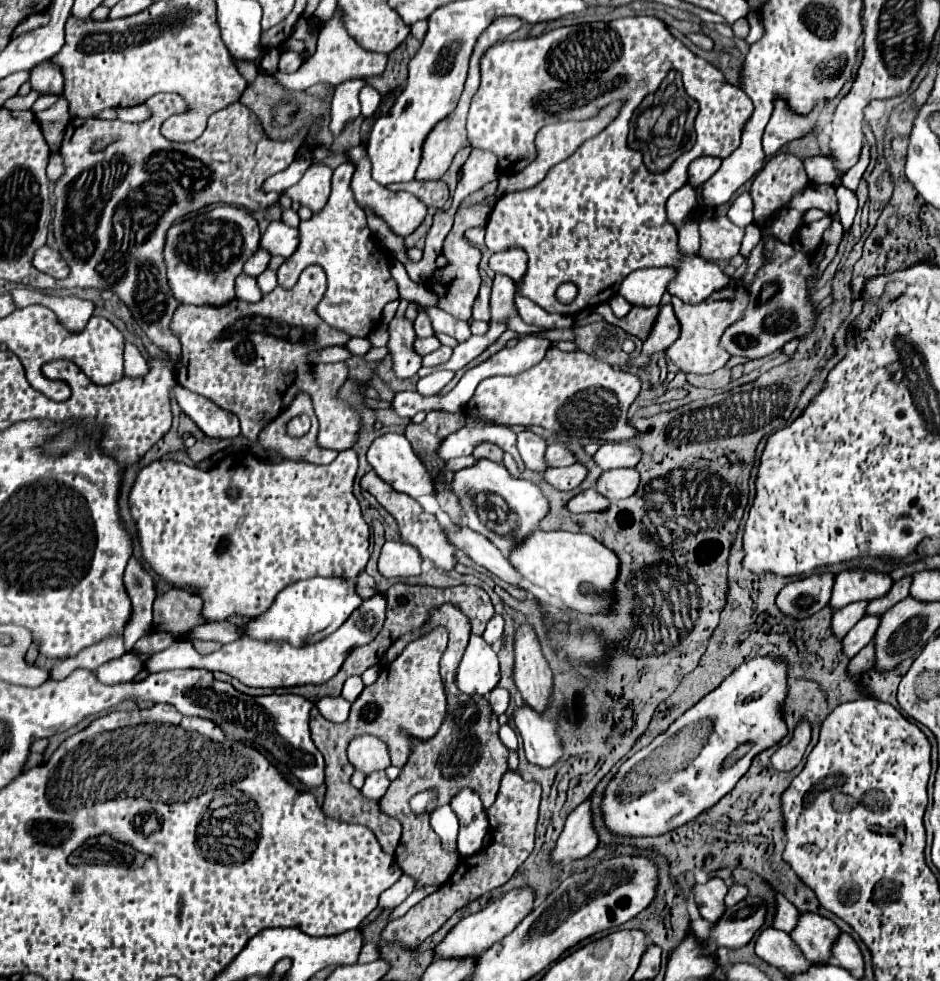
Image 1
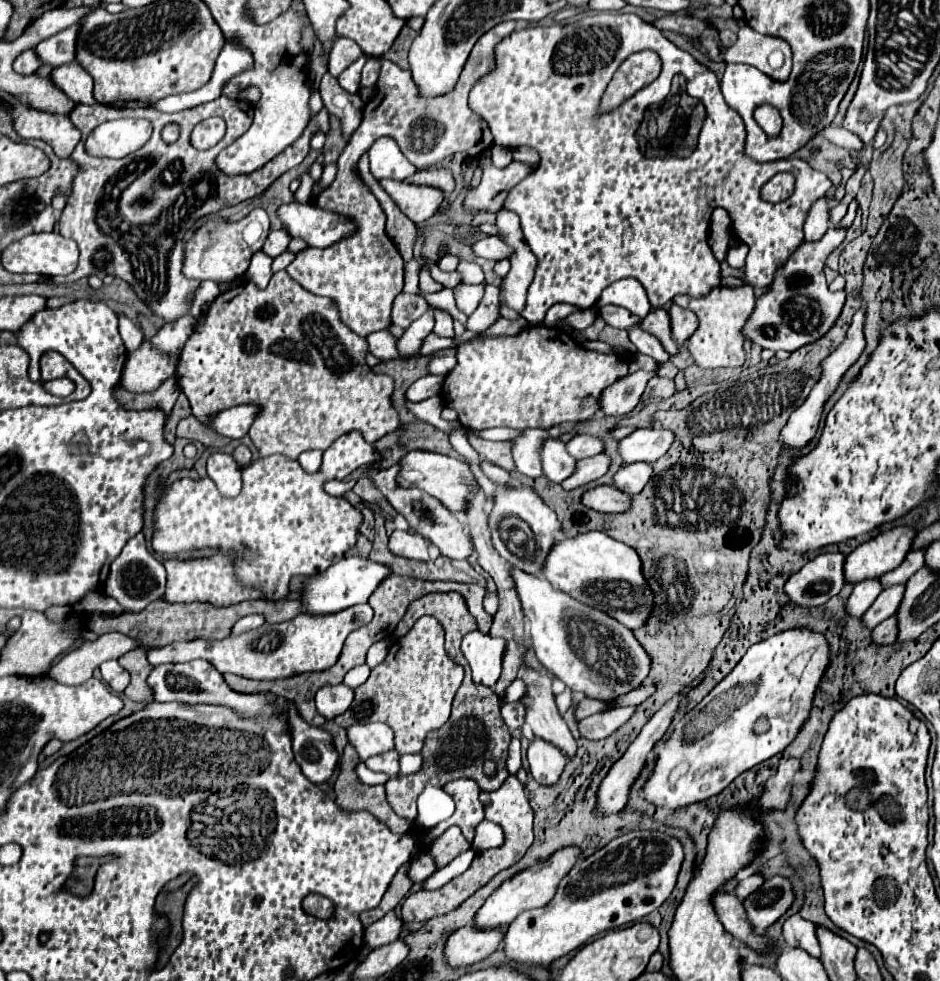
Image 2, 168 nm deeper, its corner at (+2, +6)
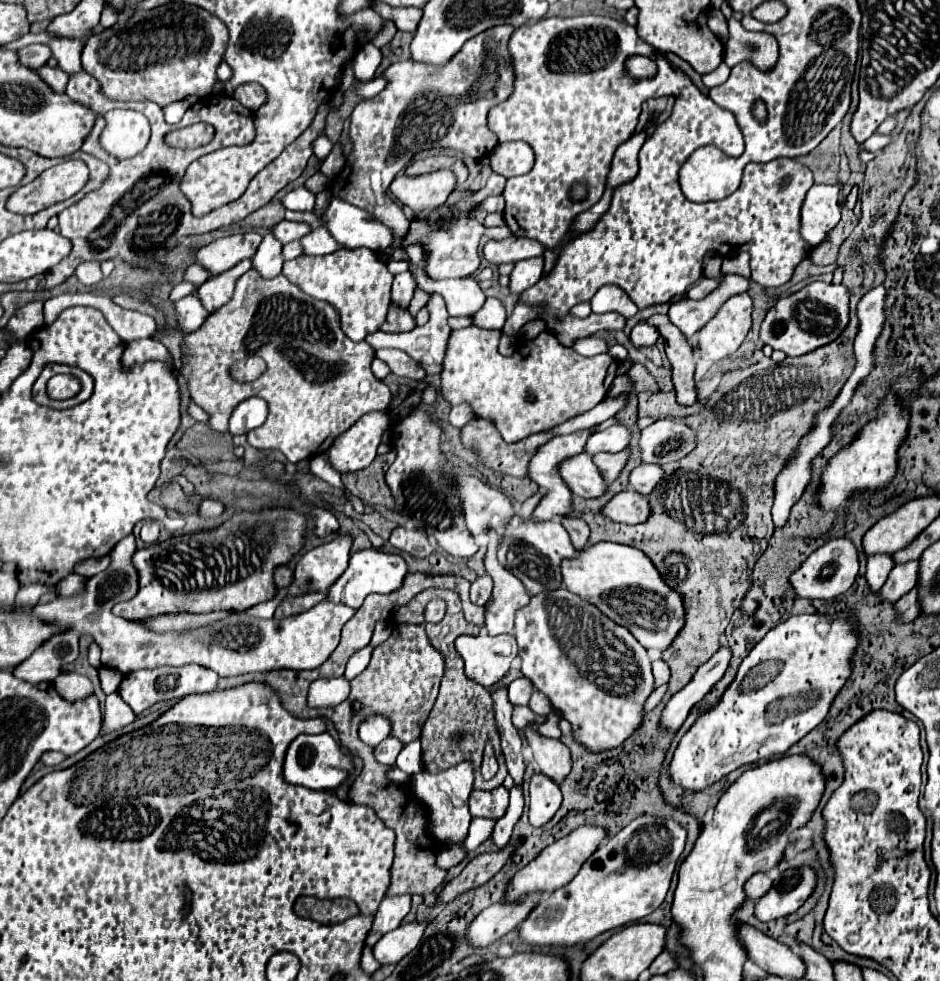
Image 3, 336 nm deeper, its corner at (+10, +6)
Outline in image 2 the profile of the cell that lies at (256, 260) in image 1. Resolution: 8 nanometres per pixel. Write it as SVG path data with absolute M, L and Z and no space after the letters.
M274 230L268 234L268 240L264 242L262 252L268 254L270 258L276 258L278 254L282 254L286 250L288 242L290 242L290 236L286 234L286 230Z

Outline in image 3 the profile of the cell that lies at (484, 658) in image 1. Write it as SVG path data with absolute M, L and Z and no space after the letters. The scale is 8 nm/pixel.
M458 636L456 650L466 662L466 676L484 688L500 682L518 654L515 636Z

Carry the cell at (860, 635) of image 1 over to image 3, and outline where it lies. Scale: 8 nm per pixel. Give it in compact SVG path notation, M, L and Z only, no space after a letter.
M910 560L908 564L894 566L886 584L880 588L882 600L890 600L890 602L900 600L906 592L910 592L916 586L918 572L920 572L920 560Z

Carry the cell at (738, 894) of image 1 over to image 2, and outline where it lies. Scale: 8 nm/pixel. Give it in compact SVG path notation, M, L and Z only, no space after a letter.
M754 874L754 876L746 878L746 880L740 880L738 886L736 886L736 896L738 896L738 900L744 900L748 894L752 894L762 882L764 882L764 878L758 876L758 874Z

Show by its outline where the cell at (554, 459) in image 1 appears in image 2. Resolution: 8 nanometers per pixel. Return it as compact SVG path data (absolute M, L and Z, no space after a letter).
M574 436L566 442L566 448L568 448L570 456L580 460L580 458L588 458L590 454L592 456L600 454L604 450L604 444L602 444L602 440L598 440L594 436Z

